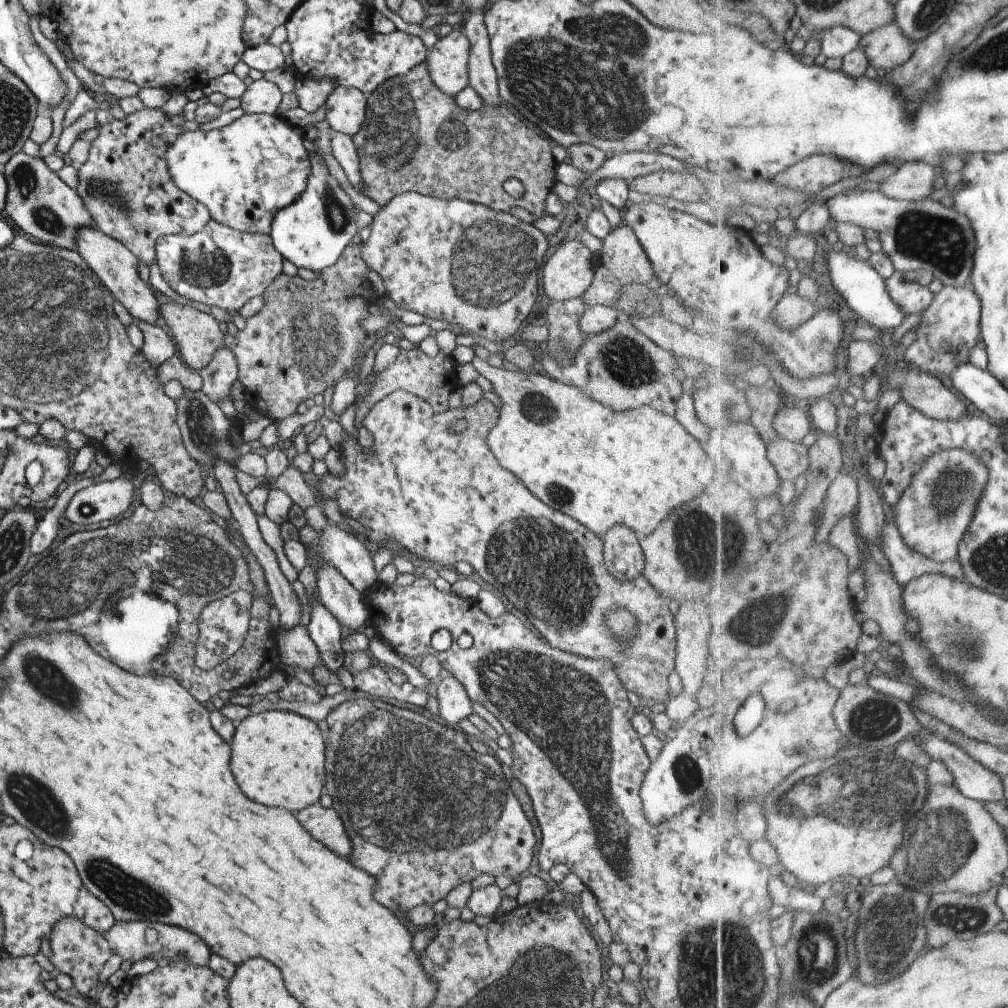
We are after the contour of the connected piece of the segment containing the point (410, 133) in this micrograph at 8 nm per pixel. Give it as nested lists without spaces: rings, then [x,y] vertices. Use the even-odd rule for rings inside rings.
[[[425,62],[415,65],[401,76],[385,80],[375,90],[366,94],[366,101],[363,122],[359,126],[359,132],[352,136],[363,180],[367,180],[367,176],[377,176],[377,182],[381,180],[381,184],[391,186],[389,180],[385,182],[385,176],[389,176],[391,170],[401,176],[401,180],[397,182],[397,190],[401,192],[395,192],[395,195],[411,190],[431,198],[456,198],[476,202],[497,212],[507,213],[511,208],[519,206],[525,208],[534,219],[545,215],[544,200],[556,181],[556,163],[551,154],[551,140],[535,127],[527,128],[521,118],[517,118],[509,110],[505,102],[501,101],[499,106],[483,105],[474,111],[463,110],[453,102],[453,95],[443,94],[433,84]],[[507,178],[517,178],[521,182],[523,194],[519,198],[512,198],[503,191],[501,186]]]

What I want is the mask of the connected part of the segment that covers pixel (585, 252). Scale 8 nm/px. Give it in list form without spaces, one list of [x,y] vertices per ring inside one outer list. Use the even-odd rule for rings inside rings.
[[[578,240],[563,241],[541,269],[541,288],[549,301],[579,298],[590,286],[595,269],[591,252]]]

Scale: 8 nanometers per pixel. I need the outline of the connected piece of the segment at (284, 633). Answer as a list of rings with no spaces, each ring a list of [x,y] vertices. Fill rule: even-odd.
[[[295,625],[289,630],[278,627],[273,633],[280,662],[290,664],[311,673],[311,669],[320,665],[319,652],[303,625]]]

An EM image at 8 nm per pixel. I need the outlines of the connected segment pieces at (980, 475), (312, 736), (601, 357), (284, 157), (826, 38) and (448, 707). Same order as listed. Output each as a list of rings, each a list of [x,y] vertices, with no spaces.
[[[950,448],[927,458],[903,498],[892,508],[892,516],[907,546],[940,563],[959,560],[959,544],[970,530],[987,482],[987,466],[967,450]]]
[[[269,710],[250,714],[236,724],[231,742],[229,755],[229,770],[233,774],[239,790],[253,802],[265,806],[279,806],[289,812],[297,812],[309,804],[318,802],[322,795],[325,782],[325,741],[316,722],[299,716],[291,711]]]
[[[625,317],[618,318],[601,334],[589,335],[577,348],[573,362],[559,363],[549,351],[542,353],[540,358],[539,364],[549,378],[565,386],[575,385],[589,398],[595,398],[613,410],[627,410],[645,404],[673,416],[683,390],[684,383],[679,383],[673,376],[678,367],[676,357],[643,336]]]
[[[245,114],[219,129],[185,131],[165,152],[167,172],[175,188],[207,207],[209,218],[242,233],[269,234],[277,210],[293,204],[305,190],[309,178],[308,153],[303,147],[304,132],[276,114]]]
[[[836,26],[825,29],[816,34],[820,40],[821,52],[826,58],[842,58],[851,54],[853,50],[859,47],[861,35],[853,32],[850,28]]]
[[[453,674],[445,676],[435,687],[439,717],[449,725],[467,718],[472,713],[471,700],[465,694],[463,684],[453,678]]]

